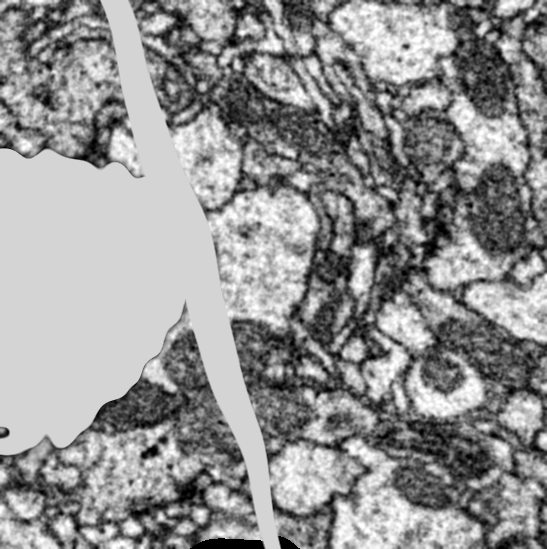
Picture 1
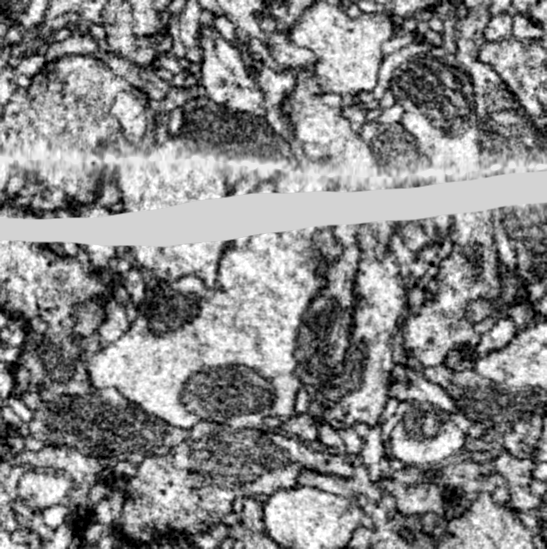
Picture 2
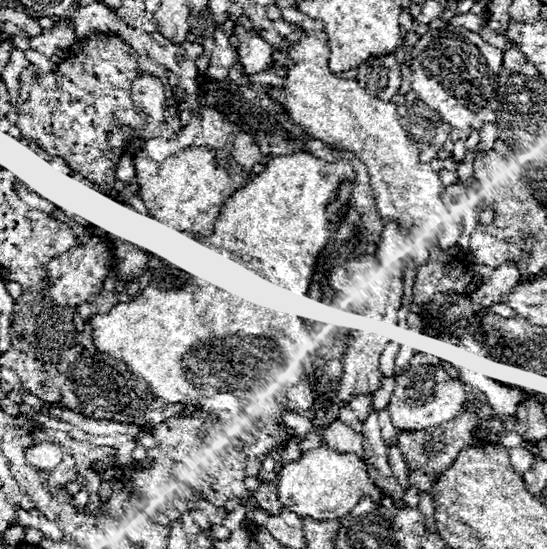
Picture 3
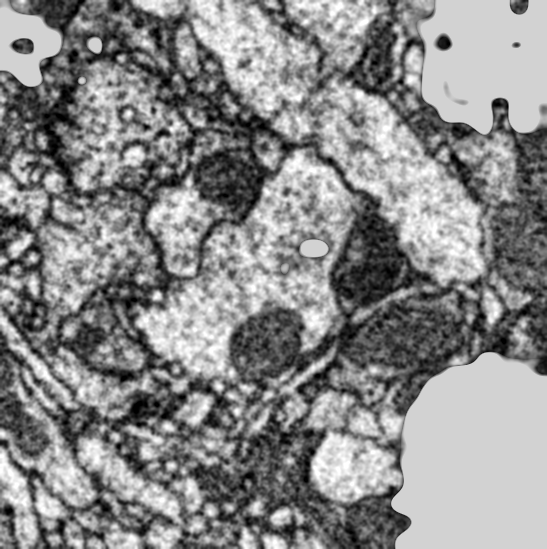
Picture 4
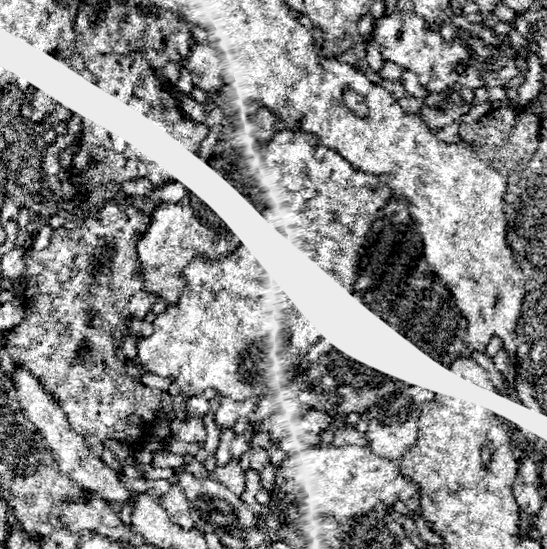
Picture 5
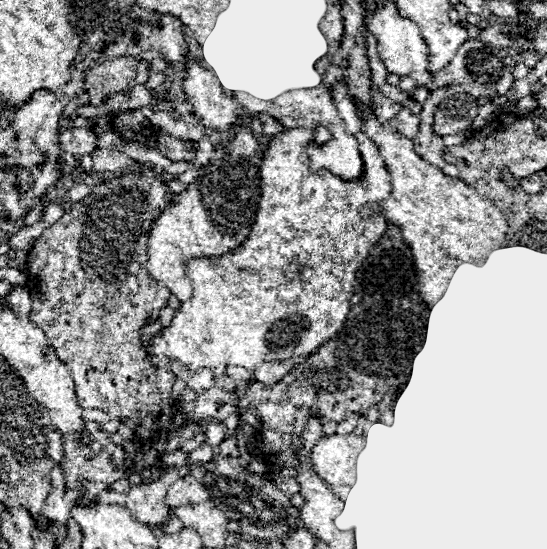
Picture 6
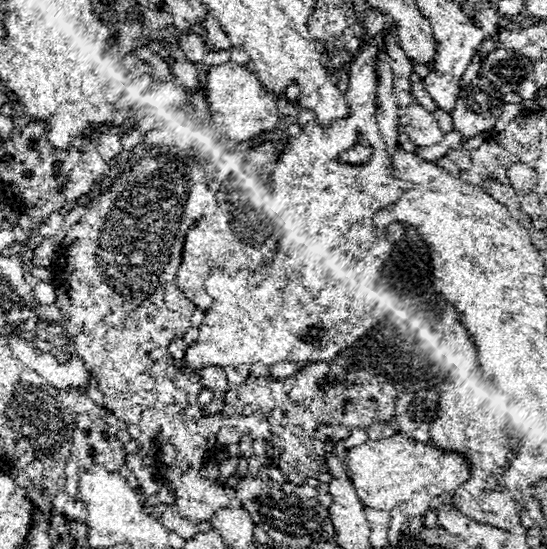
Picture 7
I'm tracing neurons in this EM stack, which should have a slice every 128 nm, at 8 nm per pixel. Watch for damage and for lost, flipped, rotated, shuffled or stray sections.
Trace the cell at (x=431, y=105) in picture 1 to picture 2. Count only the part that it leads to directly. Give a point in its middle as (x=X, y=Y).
(x=393, y=115)

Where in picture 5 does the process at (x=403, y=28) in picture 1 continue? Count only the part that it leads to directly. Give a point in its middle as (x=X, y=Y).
(x=336, y=2)

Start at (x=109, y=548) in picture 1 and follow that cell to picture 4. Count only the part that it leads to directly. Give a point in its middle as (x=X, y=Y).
(x=161, y=537)

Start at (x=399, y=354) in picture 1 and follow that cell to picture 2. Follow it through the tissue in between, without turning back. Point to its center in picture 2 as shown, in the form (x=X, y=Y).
(x=373, y=451)

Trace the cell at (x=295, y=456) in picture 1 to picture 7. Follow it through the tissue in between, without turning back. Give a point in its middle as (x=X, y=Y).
(x=394, y=474)

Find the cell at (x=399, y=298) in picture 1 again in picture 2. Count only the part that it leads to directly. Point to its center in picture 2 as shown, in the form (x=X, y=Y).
(x=409, y=387)

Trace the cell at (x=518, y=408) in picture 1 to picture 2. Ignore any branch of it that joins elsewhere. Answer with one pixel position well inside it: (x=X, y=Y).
(x=518, y=471)

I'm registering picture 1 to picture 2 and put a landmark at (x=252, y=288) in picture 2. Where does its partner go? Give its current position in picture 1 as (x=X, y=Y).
(x=273, y=231)

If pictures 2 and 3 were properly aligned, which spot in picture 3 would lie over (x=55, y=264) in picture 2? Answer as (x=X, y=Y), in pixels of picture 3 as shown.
(x=51, y=231)

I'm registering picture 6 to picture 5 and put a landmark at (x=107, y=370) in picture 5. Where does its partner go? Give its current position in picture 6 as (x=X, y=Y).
(x=115, y=350)

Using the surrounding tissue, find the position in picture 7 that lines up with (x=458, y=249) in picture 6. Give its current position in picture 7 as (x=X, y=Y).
(x=471, y=249)

